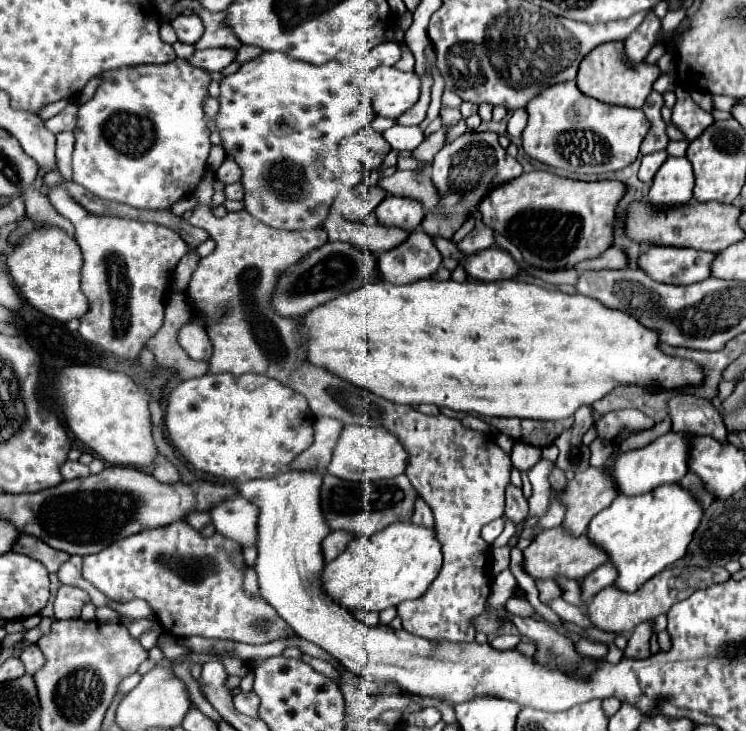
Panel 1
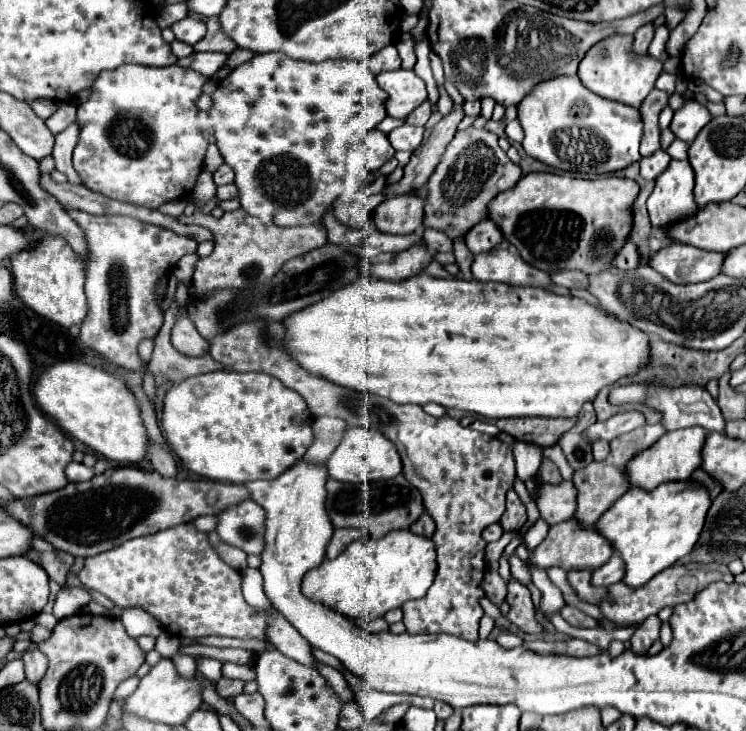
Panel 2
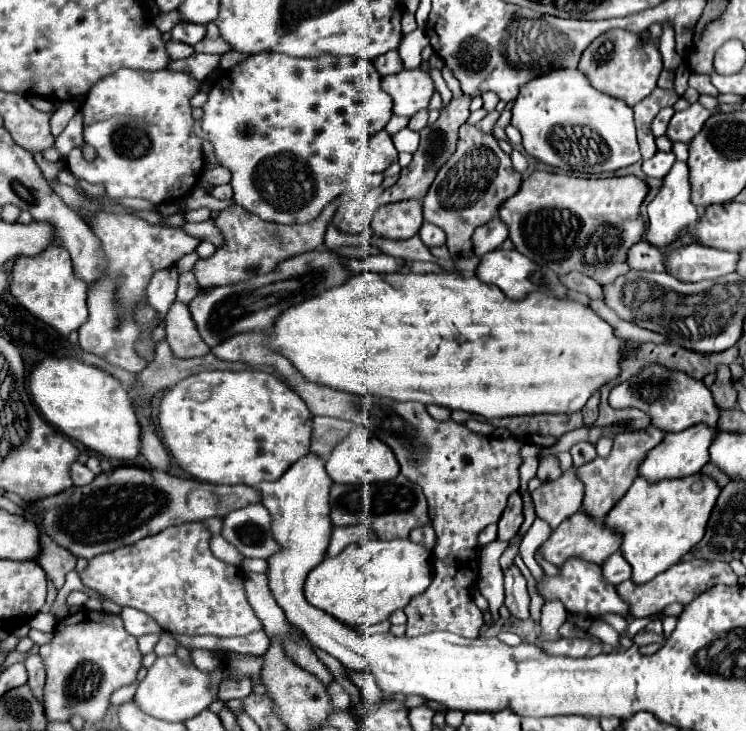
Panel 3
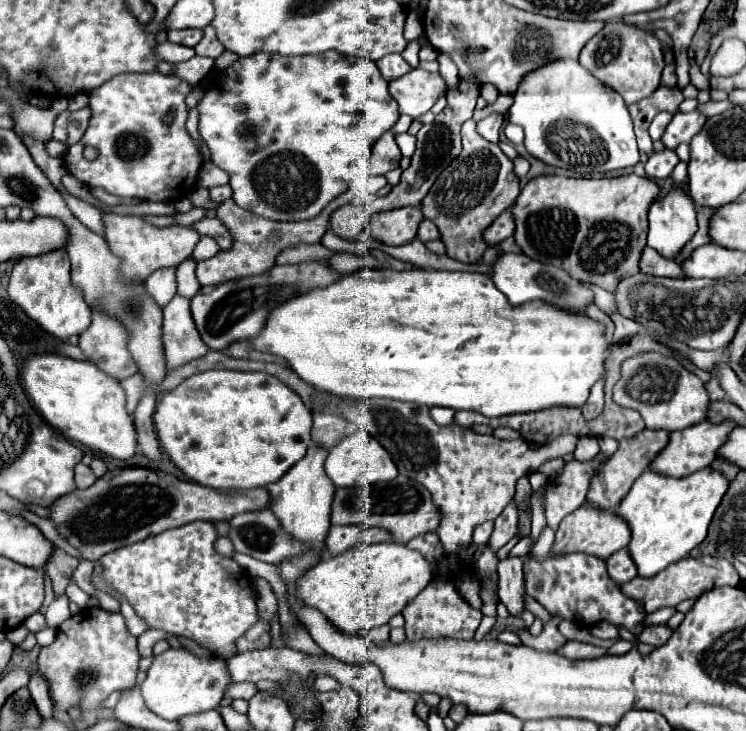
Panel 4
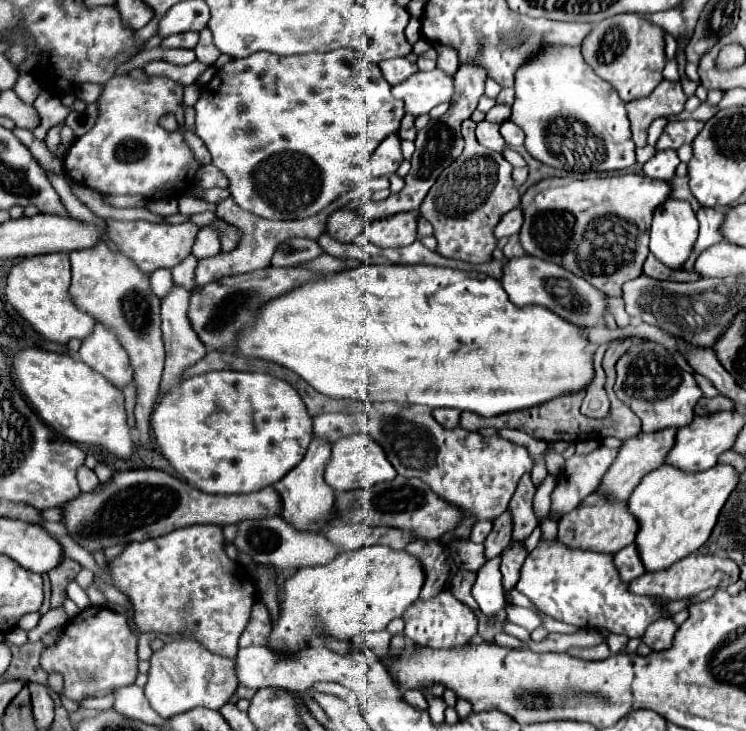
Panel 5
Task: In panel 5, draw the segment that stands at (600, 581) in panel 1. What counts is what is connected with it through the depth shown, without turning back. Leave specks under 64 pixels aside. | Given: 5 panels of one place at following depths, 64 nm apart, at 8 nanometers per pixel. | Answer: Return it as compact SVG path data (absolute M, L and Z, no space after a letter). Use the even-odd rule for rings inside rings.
M630 544L630 546L622 548L620 552L616 552L614 560L616 560L616 568L620 572L620 578L624 582L632 582L634 578L638 578L646 572L644 564L640 562L640 554L636 554L636 544Z

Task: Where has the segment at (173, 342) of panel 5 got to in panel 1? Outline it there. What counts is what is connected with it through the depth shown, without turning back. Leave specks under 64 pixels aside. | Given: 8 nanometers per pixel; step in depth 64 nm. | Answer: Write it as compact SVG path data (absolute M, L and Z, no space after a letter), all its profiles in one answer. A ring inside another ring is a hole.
M184 324L178 330L178 344L194 360L208 360L212 356L212 342L206 330L198 324Z

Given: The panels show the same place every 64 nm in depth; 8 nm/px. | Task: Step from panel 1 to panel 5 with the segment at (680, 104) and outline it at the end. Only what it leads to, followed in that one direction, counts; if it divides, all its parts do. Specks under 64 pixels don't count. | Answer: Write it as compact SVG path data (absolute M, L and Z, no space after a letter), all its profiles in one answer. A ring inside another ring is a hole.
M686 120L686 122L670 122L658 138L656 150L678 150L682 144L690 144L694 136L704 128L704 122Z

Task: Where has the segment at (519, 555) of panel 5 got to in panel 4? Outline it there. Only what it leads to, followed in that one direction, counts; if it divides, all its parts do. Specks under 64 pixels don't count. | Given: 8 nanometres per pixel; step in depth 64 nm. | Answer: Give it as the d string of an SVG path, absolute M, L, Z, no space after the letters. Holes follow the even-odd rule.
M510 556L498 562L498 596L512 616L524 610L524 586L522 586L522 558Z

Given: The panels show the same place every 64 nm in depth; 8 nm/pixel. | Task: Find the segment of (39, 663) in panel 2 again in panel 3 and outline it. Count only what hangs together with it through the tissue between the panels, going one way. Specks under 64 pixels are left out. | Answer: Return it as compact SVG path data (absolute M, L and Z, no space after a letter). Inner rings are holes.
M32 654L26 658L26 670L28 670L28 686L32 688L34 696L38 698L38 702L42 702L42 692L44 692L44 664L42 664L42 658L38 654Z

